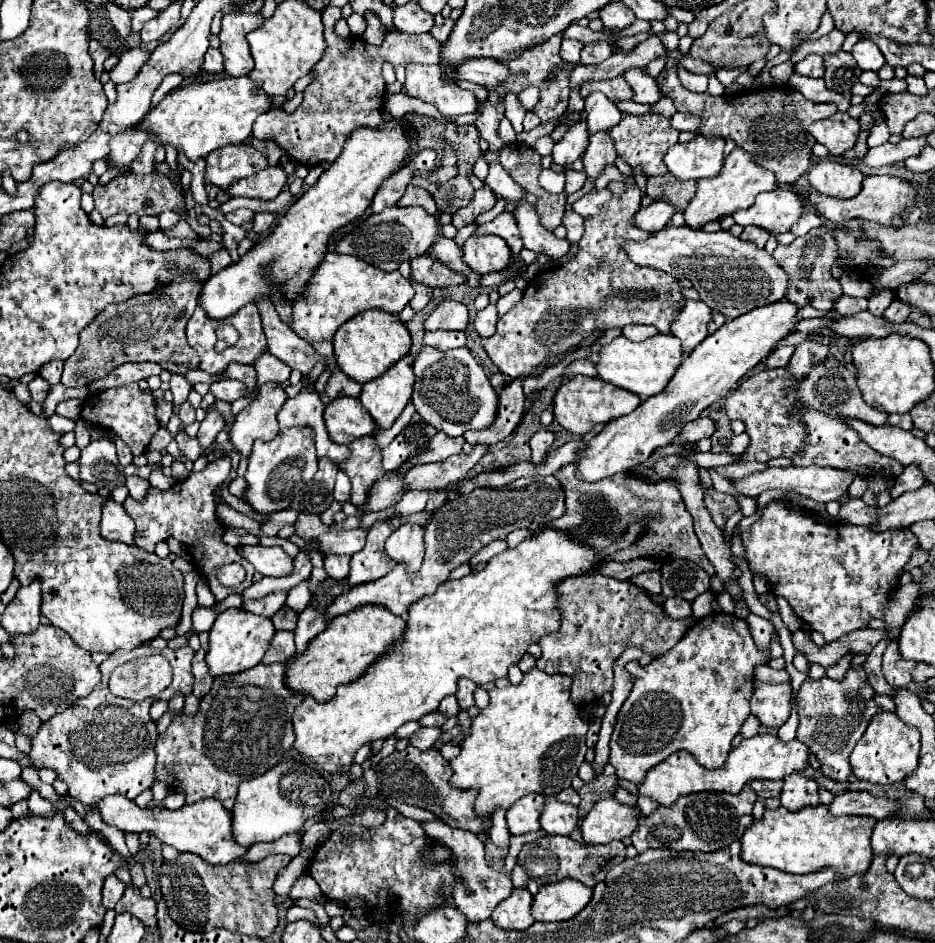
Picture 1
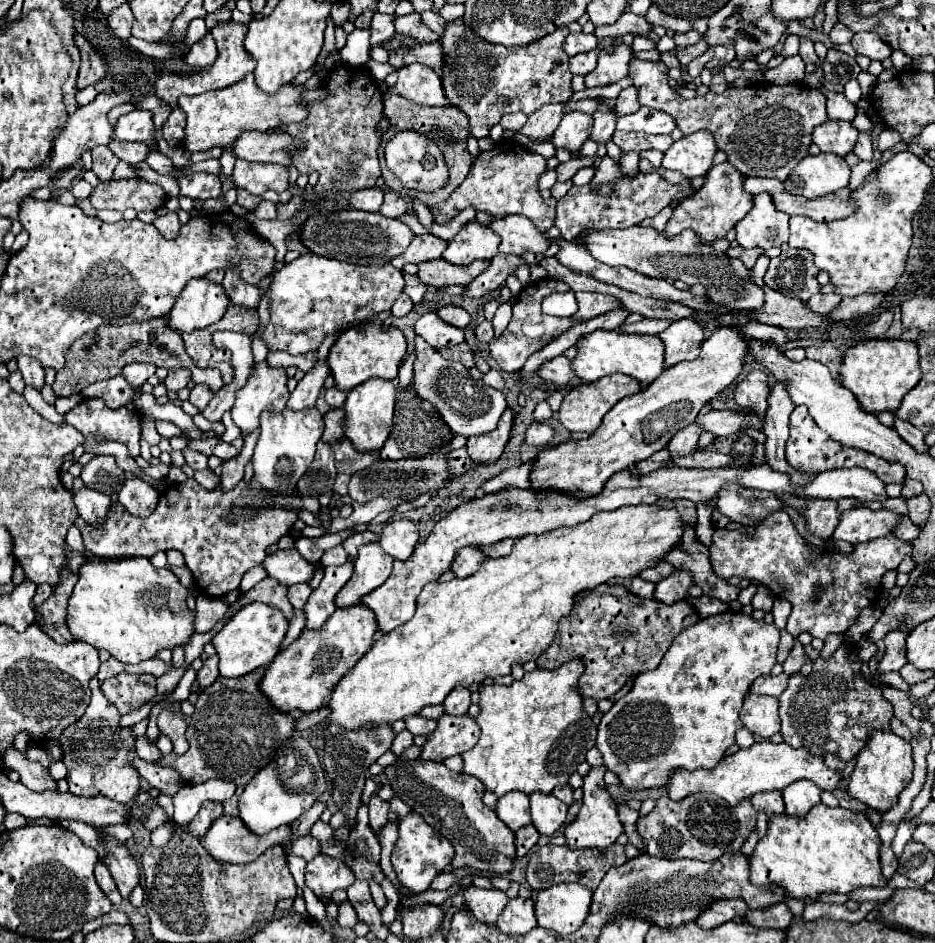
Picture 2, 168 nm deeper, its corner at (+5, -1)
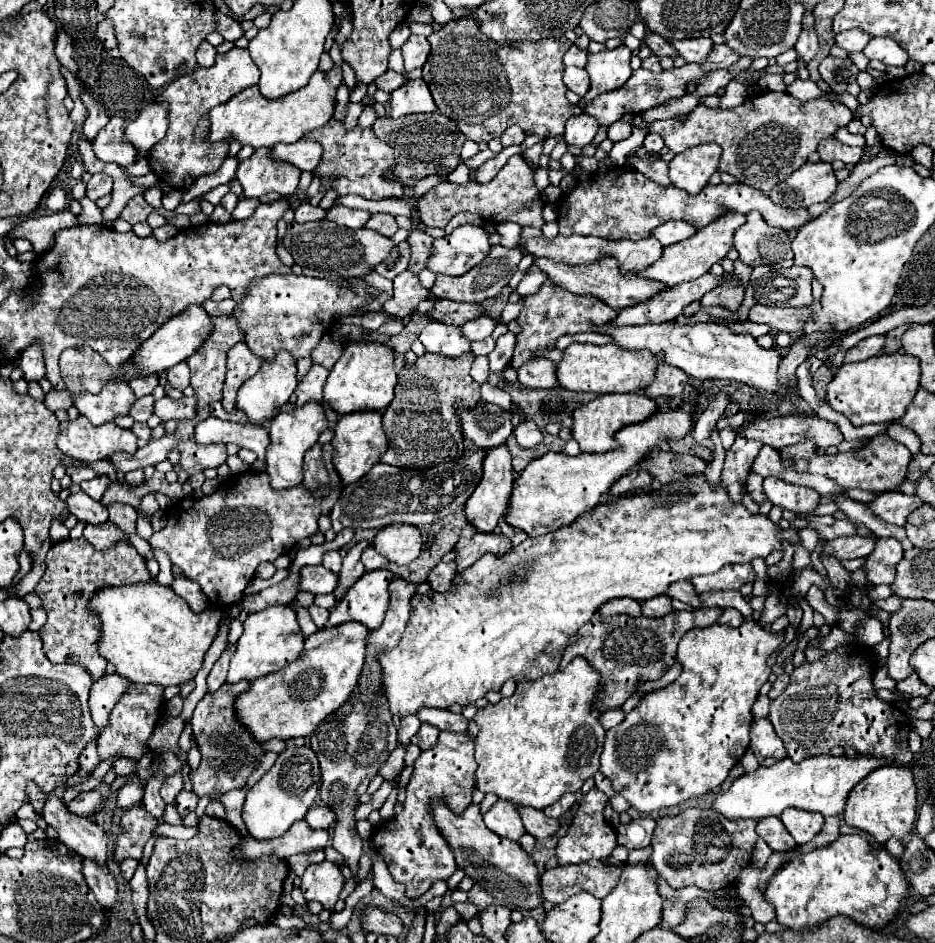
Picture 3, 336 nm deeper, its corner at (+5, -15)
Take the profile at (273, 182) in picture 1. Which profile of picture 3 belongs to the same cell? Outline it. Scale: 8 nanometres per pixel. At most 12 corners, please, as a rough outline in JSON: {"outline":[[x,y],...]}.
{"outline":[[260,148],[238,166],[246,198],[294,194],[298,168]]}

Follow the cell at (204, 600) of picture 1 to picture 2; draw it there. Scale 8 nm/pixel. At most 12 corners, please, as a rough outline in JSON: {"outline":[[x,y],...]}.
{"outline":[[268,604],[244,606],[214,638],[220,676],[268,666],[288,632]]}

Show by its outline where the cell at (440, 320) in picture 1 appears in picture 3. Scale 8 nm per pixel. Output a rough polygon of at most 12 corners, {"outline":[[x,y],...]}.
{"outline":[[478,316],[462,326],[462,336],[470,342],[492,334],[494,320]]}

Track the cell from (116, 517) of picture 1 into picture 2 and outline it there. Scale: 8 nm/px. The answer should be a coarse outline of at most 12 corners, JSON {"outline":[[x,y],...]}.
{"outline":[[86,486],[74,492],[78,514],[100,526],[110,510],[110,496]]}

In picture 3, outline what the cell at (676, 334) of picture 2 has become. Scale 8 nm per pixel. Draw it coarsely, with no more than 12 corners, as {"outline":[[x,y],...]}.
{"outline":[[664,362],[656,368],[656,378],[646,394],[678,396],[690,376]]}

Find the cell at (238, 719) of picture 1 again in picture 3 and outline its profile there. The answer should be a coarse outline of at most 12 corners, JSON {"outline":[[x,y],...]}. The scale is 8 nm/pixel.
{"outline":[[250,684],[208,692],[190,720],[202,798],[244,788],[262,744],[234,702]]}

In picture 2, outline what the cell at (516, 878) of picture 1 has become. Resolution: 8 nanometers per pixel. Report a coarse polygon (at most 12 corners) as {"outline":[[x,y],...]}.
{"outline":[[532,824],[516,830],[516,854],[524,856],[540,834]]}

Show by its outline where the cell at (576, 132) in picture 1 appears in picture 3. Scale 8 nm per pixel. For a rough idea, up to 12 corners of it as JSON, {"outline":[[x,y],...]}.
{"outline":[[586,114],[566,122],[566,144],[584,148],[598,132]]}

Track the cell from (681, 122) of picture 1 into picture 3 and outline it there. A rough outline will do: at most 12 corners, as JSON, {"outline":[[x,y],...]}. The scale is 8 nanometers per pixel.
{"outline":[[646,134],[644,144],[648,152],[658,154],[664,148],[662,136]]}

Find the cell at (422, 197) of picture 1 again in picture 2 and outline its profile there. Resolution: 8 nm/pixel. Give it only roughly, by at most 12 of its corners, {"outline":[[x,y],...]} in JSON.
{"outline":[[386,190],[380,214],[398,218],[410,212],[408,202]]}

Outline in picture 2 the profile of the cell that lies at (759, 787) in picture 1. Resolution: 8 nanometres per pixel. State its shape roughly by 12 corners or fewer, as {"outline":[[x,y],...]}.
{"outline":[[782,792],[754,794],[752,806],[768,816],[786,812]]}

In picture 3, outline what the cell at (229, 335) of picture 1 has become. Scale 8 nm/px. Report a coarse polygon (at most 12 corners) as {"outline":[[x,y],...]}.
{"outline":[[244,342],[228,350],[222,406],[234,410],[238,388],[262,366]]}

